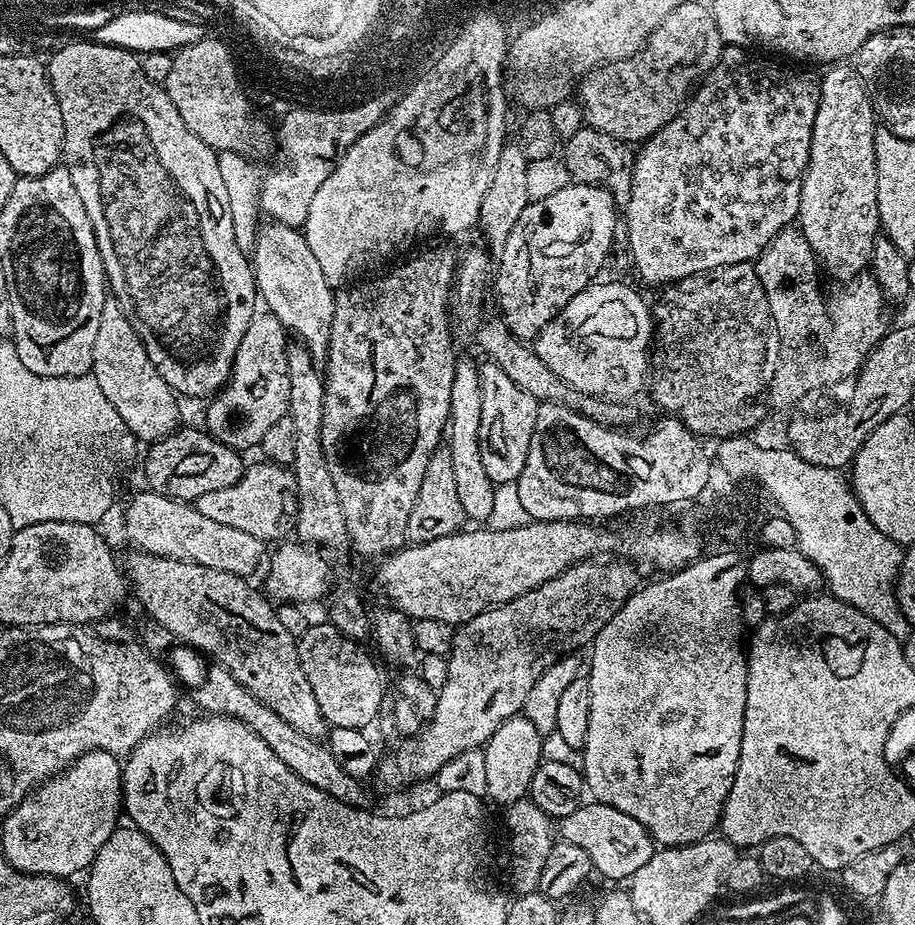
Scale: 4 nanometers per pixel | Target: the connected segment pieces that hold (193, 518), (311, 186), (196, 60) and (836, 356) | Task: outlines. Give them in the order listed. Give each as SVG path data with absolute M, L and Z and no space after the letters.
M151 490L143 491L129 502L124 512L124 532L133 547L155 556L194 562L245 578L251 577L251 572L266 560L265 541L254 538L254 534L206 518L206 514L196 509L195 503L172 500Z
M308 107L303 109L300 123L291 122L286 127L283 134L287 149L285 165L281 168L273 167L272 174L263 177L259 201L259 209L268 215L265 217L269 221L285 224L291 228L300 228L306 222L310 201L314 198L314 194L318 194L318 186L326 182L341 149L354 143L359 136L372 128L362 124L360 114L354 112L344 112L343 115L321 115L320 110L314 111Z
M207 38L196 44L181 48L172 57L172 69L164 79L163 87L168 90L170 102L178 106L182 122L217 150L248 150L252 144L253 128L249 121L249 108L245 104L232 75L232 66L220 43L214 44Z
M795 227L784 228L773 238L767 248L760 253L754 264L758 278L764 287L764 293L770 306L772 324L780 332L793 332L797 336L796 348L788 348L784 352L784 364L776 368L776 373L770 376L770 396L771 407L777 404L787 404L790 400L795 400L802 392L807 392L808 388L814 388L825 381L833 380L838 376L843 376L846 369L856 367L864 362L875 348L880 345L880 340L890 331L888 316L884 313L886 305L883 293L880 291L875 276L871 274L861 274L844 288L844 293L837 300L832 310L832 325L828 328L828 333L824 336L824 352L817 352L814 345L808 339L812 336L812 331L816 328L816 323L820 320L820 315L824 312L824 296L820 293L820 280L816 277L818 273L818 261L812 248L806 242L806 238Z

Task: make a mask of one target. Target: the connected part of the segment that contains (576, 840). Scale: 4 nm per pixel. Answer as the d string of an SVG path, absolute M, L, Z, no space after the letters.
M585 802L574 814L563 817L558 824L558 832L563 843L579 846L590 854L590 862L597 873L601 872L608 880L627 881L646 862L650 862L654 851L652 835L630 814L622 810L614 810L614 806L606 806L599 802Z

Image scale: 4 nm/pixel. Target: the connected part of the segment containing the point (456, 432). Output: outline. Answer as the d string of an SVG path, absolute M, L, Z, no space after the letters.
M461 355L456 361L456 369L454 370L454 382L450 386L450 419L446 429L446 442L450 445L447 449L452 458L454 466L454 476L458 482L458 498L462 501L462 510L465 517L469 521L480 520L476 522L487 522L490 518L490 512L494 510L494 496L496 494L497 485L492 483L488 466L486 463L485 445L482 443L482 429L485 427L484 410L483 410L483 394L480 385L480 370L477 361L472 361L470 357Z

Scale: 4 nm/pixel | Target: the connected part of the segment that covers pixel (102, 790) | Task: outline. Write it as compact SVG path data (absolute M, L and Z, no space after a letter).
M83 752L81 756L77 756L67 768L57 772L55 776L52 776L50 779L45 780L43 784L39 785L31 798L23 800L13 812L9 812L7 816L3 817L4 848L2 848L2 854L7 857L8 861L11 862L15 868L20 869L21 872L30 872L34 876L69 878L68 876L74 875L75 872L82 871L81 873L83 873L85 870L91 869L93 862L96 860L98 850L102 850L106 838L110 838L110 834L118 826L119 820L116 819L122 816L123 798L124 774L121 761L117 756L109 752Z

